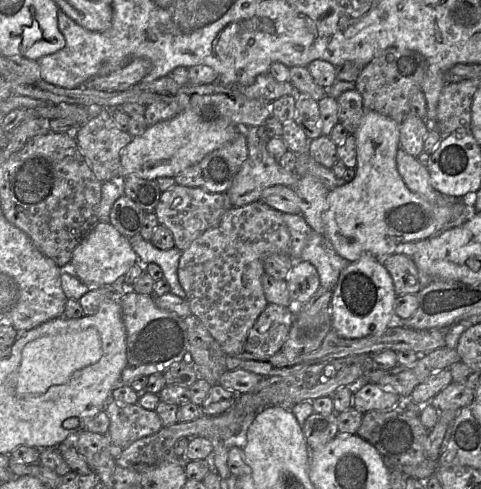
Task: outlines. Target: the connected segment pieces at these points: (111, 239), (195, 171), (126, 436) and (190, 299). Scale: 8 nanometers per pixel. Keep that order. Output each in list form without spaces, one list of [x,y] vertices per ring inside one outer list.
[[[99,221],[74,249],[68,269],[88,286],[111,286],[116,280],[122,279],[138,261],[130,239],[109,222]]]
[[[239,131],[232,141],[174,178],[176,184],[182,186],[198,187],[211,193],[226,193],[247,157],[247,138]]]
[[[109,400],[105,411],[110,421],[107,436],[112,444],[122,449],[141,438],[156,434],[163,427],[155,410],[147,410],[138,404]]]
[[[261,201],[232,207],[223,214],[217,226],[206,230],[182,251],[178,278],[186,293],[185,299],[191,314],[204,324],[226,354],[239,354],[245,351],[248,332],[268,304],[261,282],[265,272],[264,258],[275,253],[290,253],[291,236],[282,214]]]

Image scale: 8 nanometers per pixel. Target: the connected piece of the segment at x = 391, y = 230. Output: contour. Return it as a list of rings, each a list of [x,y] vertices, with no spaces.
[[[365,110],[353,135],[356,139],[357,155],[355,177],[329,191],[323,213],[324,235],[337,254],[350,263],[357,261],[363,254],[371,254],[381,259],[401,253],[405,243],[425,240],[441,233],[436,227],[435,205],[410,191],[398,172],[396,155],[400,148],[400,123],[375,111]]]

